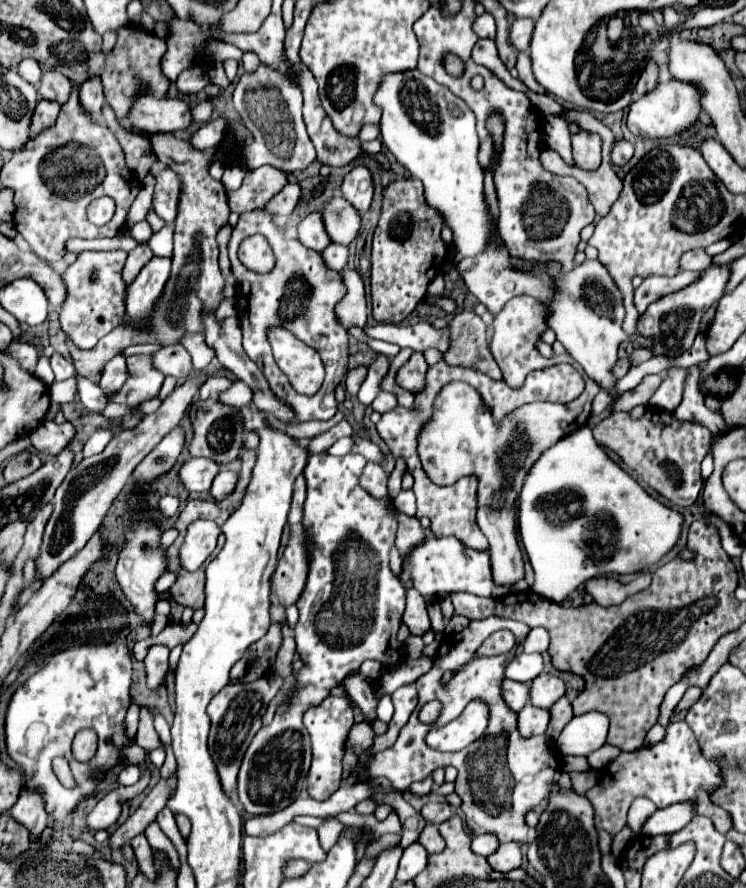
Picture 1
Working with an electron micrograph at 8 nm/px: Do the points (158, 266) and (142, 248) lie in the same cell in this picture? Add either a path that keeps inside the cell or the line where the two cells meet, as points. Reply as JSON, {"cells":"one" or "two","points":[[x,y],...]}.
{"cells":"two","points":[[126,286],[129,286],[132,282],[134,282],[135,277],[139,274],[139,271],[154,256]]}

